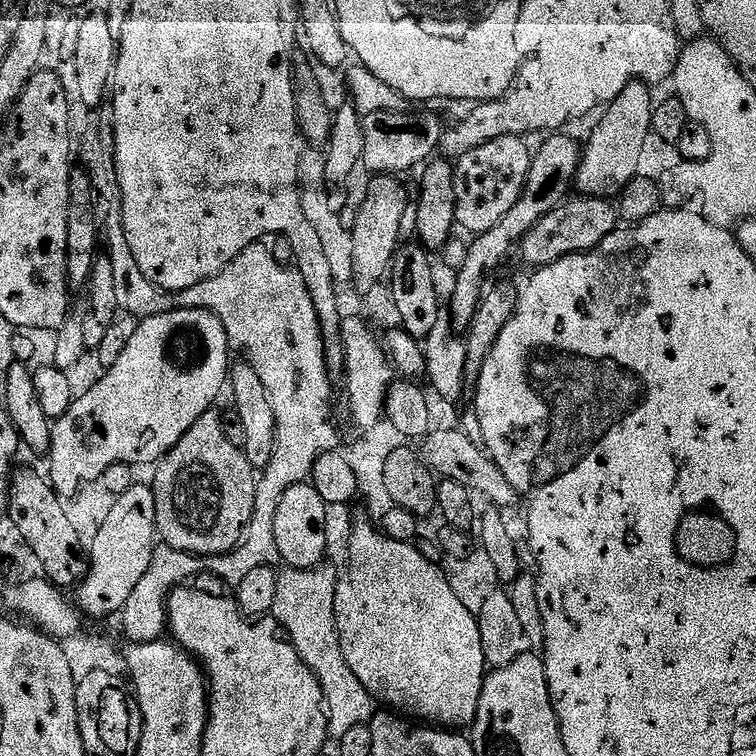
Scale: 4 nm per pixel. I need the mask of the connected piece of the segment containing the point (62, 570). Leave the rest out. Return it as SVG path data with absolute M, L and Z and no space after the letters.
M17 467L13 471L8 481L7 517L18 526L27 551L32 551L37 562L44 567L43 575L61 590L75 589L88 572L90 554L82 548L72 523L66 518L65 501L56 495L51 483L40 476L35 476L28 468Z

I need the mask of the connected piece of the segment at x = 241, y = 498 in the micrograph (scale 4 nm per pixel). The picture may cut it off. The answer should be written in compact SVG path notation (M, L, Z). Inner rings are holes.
M219 411L202 414L190 430L155 465L156 477L150 480L150 487L156 499L156 530L159 539L174 550L189 552L191 556L223 556L231 553L244 536L246 526L252 523L254 498L256 497L257 473L246 462L237 441L224 433Z

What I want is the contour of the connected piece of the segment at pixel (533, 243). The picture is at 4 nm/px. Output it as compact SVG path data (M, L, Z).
M581 195L578 200L569 198L558 205L553 212L538 221L518 245L518 256L533 269L539 270L547 264L553 264L563 256L573 256L579 252L589 252L598 246L618 227L618 208L611 199L600 199Z

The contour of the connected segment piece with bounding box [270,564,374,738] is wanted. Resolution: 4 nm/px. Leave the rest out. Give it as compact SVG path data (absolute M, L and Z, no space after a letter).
M332 564L312 569L285 567L278 578L278 589L270 613L298 650L302 662L310 666L322 686L324 706L328 714L328 735L332 738L339 738L354 726L371 725L374 715L371 694L366 686L362 686L362 682L358 682L354 670L350 670L350 662L346 662L342 654L334 614L334 598L339 577L339 569Z

